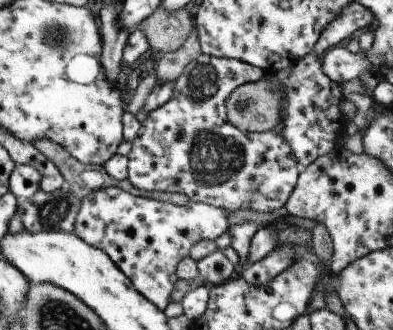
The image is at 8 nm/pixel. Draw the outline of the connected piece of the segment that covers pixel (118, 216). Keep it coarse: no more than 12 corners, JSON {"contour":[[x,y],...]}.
{"contour":[[118,187],[88,193],[75,235],[162,312],[176,267],[228,211]]}

